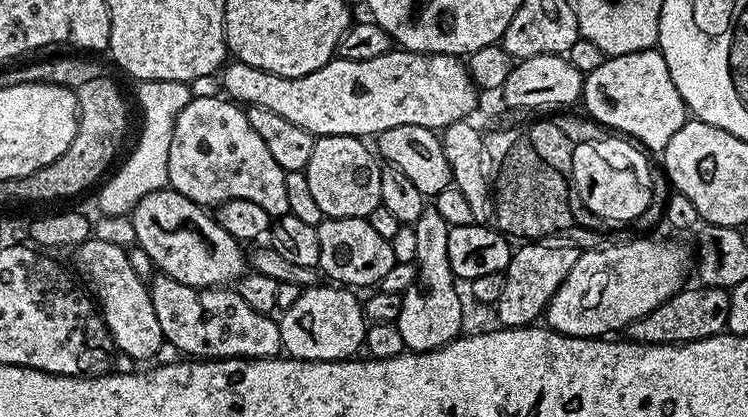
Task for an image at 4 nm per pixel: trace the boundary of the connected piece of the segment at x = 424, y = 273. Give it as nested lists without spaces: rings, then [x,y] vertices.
[[[430,204],[424,208],[412,227],[417,239],[414,261],[417,266],[417,283],[401,295],[399,318],[395,325],[402,335],[405,349],[430,352],[443,348],[459,337],[462,330],[462,302],[456,292],[456,279],[450,270],[447,253],[450,225],[438,213],[435,205]]]

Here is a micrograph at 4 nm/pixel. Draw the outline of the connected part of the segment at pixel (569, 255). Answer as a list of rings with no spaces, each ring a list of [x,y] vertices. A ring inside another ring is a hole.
[[[524,242],[512,253],[508,268],[504,273],[506,287],[502,290],[502,298],[494,305],[494,312],[505,328],[522,328],[545,315],[548,303],[554,298],[558,286],[574,270],[574,262],[578,262],[581,249],[567,242]]]

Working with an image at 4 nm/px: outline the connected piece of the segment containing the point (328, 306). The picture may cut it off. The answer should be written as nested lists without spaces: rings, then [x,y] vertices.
[[[321,282],[308,286],[289,309],[282,312],[280,343],[289,357],[298,360],[346,360],[366,340],[366,321],[361,297],[344,286]]]

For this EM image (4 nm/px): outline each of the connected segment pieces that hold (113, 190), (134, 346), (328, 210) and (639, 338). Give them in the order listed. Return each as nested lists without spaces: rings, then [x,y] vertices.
[[[146,80],[139,87],[136,100],[140,103],[141,114],[144,115],[144,125],[141,126],[140,137],[136,140],[136,149],[125,158],[120,169],[117,167],[103,181],[105,184],[100,192],[100,208],[108,216],[127,217],[140,197],[157,192],[168,184],[170,138],[174,134],[174,122],[194,95],[193,89],[188,89],[191,87],[183,80]]]
[[[89,238],[74,249],[75,275],[83,281],[87,291],[94,297],[104,318],[104,325],[112,335],[115,351],[119,355],[121,352],[122,355],[129,356],[132,360],[151,361],[166,341],[162,326],[158,326],[158,314],[154,314],[149,285],[136,273],[131,258],[114,241],[96,239]]]
[[[359,136],[316,137],[306,175],[310,182],[310,195],[314,202],[318,202],[318,210],[322,210],[325,218],[366,218],[381,205],[382,168],[373,149],[364,144],[367,143]]]
[[[685,286],[675,292],[662,306],[650,310],[642,319],[628,325],[627,335],[637,344],[689,344],[721,335],[730,318],[730,292],[726,288]]]

